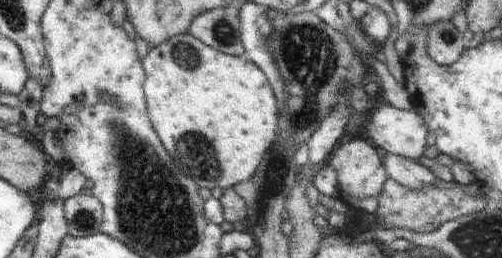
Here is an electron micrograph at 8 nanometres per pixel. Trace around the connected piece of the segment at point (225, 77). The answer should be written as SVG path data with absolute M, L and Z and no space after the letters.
M181 34L165 43L159 44L156 48L151 48L146 57L142 59L142 66L146 73L145 81L143 82L144 94L146 97L146 104L148 107L148 116L151 120L153 129L159 136L161 143L165 146L169 157L173 161L179 161L179 169L184 176L192 179L200 188L207 187L221 188L222 191L229 186L232 188L238 183L247 181L254 176L260 161L263 156L272 148L273 142L276 140L278 128L278 107L272 85L269 83L267 76L249 59L244 60L241 56L232 56L217 51L214 47L206 46L202 41L199 41L191 34Z

